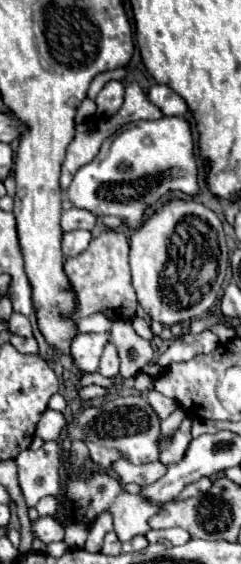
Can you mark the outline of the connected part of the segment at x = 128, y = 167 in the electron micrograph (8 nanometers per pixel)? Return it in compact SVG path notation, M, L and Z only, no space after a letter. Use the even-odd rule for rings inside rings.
M163 116L161 120L143 120L143 126L133 124L129 128L119 130L117 136L111 140L111 144L109 140L103 142L93 162L79 168L79 172L73 176L73 182L67 190L67 198L77 208L89 210L95 216L117 216L121 218L121 222L125 222L125 226L129 226L129 230L137 230L143 222L145 210L153 206L167 192L181 192L191 198L199 196L201 190L199 190L199 178L197 178L199 170L197 170L197 162L193 154L193 136L191 136L193 132L189 126L183 126L183 124L187 124L185 118Z

